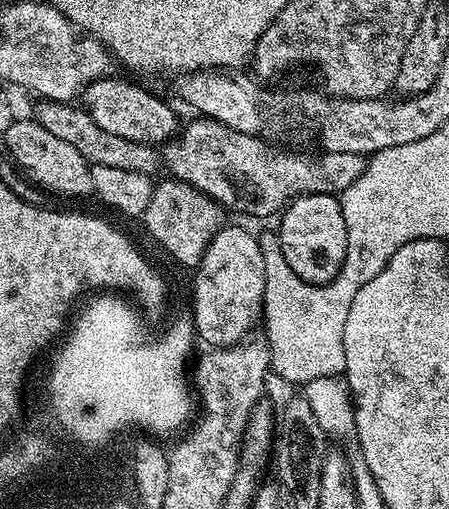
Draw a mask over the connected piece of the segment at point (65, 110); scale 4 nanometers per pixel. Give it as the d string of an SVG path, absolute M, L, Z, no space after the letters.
M41 100L38 104L40 105L34 113L34 119L46 127L46 131L52 132L58 139L65 140L70 147L74 147L90 165L119 167L123 170L138 171L151 177L156 175L155 172L158 169L161 170L162 157L155 146L135 143L134 140L125 139L122 135L111 134L110 131L103 130L90 117L87 110L75 104L46 100Z

